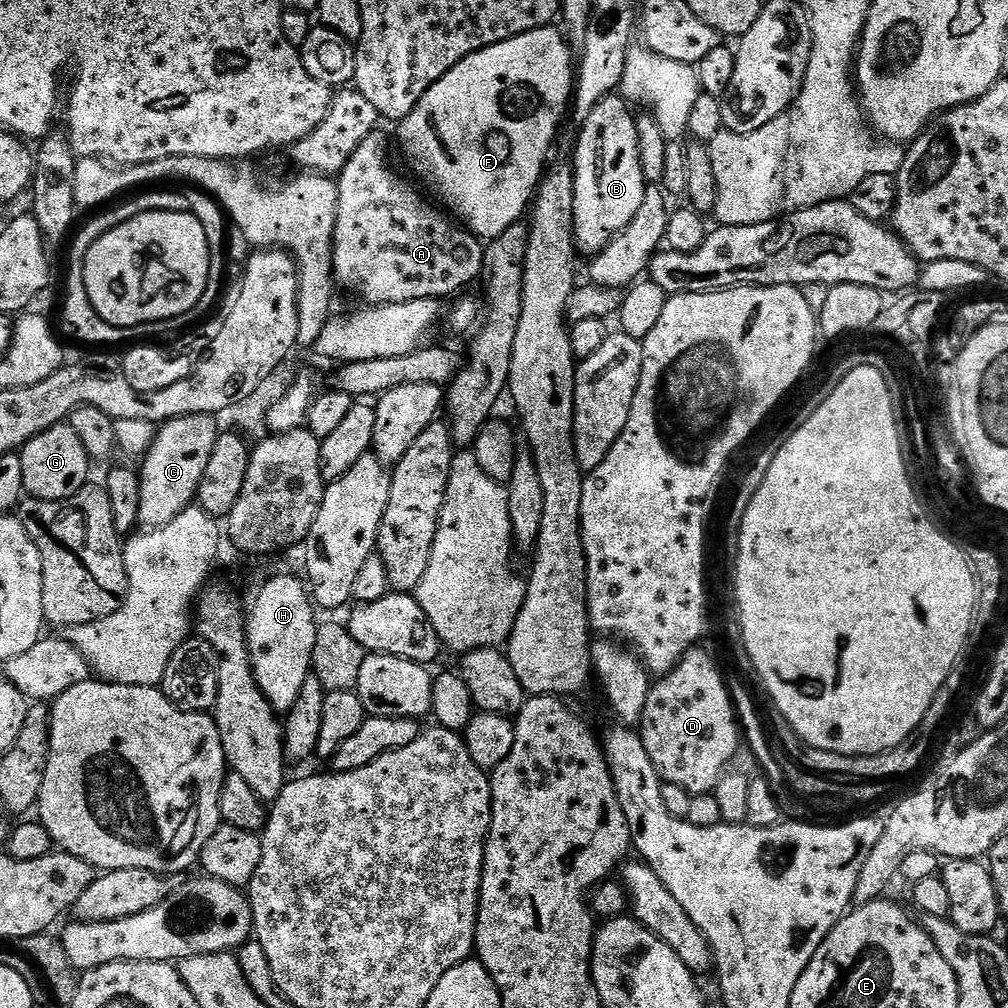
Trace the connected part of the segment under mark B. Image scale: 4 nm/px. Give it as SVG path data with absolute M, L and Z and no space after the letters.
M623 95L607 96L594 114L586 118L579 129L580 141L576 144L574 159L574 210L572 211L572 235L576 237L577 253L591 258L602 251L626 226L630 218L638 214L646 181L642 174L642 162L638 150L637 117Z

